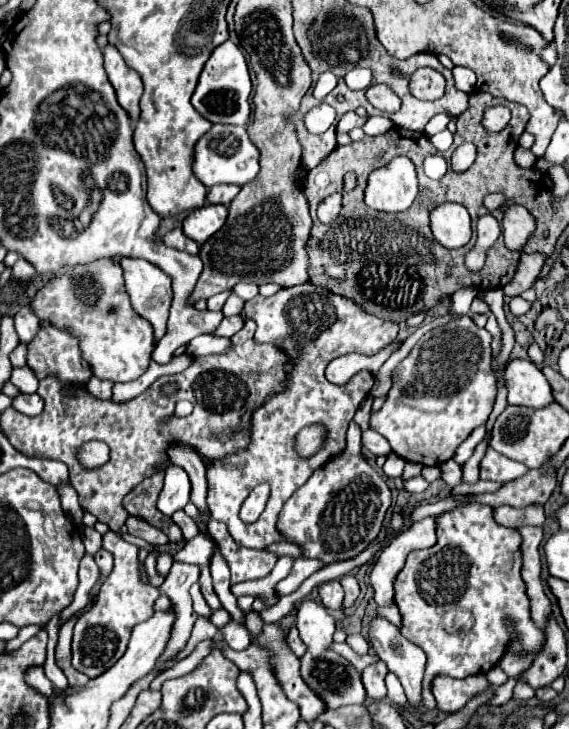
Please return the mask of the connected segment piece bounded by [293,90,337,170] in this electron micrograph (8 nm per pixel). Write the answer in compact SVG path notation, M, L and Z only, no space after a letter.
M309 90L309 94L305 96L305 102L303 102L303 106L301 106L301 110L299 110L299 112L295 114L295 118L293 118L295 128L297 128L297 132L299 132L299 142L301 142L301 146L303 146L303 166L305 166L307 170L319 166L319 162L321 162L327 154L331 154L331 152L335 150L335 146L337 146L335 132L325 132L325 134L317 134L317 136L305 132L303 116L305 116L305 112L307 112L311 106L315 106L315 104L319 104L319 102L313 100L311 90Z

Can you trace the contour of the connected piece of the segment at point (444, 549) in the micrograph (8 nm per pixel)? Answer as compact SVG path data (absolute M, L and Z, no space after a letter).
M467 504L439 514L435 532L437 544L427 550L413 550L395 580L401 634L421 646L427 656L421 690L421 702L427 710L436 709L431 678L437 674L467 678L485 674L499 662L513 638L503 618L513 618L526 651L539 653L545 646L543 630L531 620L521 578L521 534L493 522L493 508L483 504Z

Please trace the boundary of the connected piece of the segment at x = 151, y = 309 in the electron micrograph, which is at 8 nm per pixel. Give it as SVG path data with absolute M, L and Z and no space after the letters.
M139 258L123 260L121 268L125 272L125 288L135 312L151 322L155 340L161 340L167 332L165 326L173 300L171 278L161 268Z

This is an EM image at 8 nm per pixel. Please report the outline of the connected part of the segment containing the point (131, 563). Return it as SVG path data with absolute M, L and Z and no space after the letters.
M109 532L103 536L103 548L113 554L115 566L101 584L95 604L75 622L73 628L73 666L89 678L109 670L125 654L133 626L153 616L153 604L159 598L157 588L145 586L139 580L139 558L135 544L125 542L117 532Z

